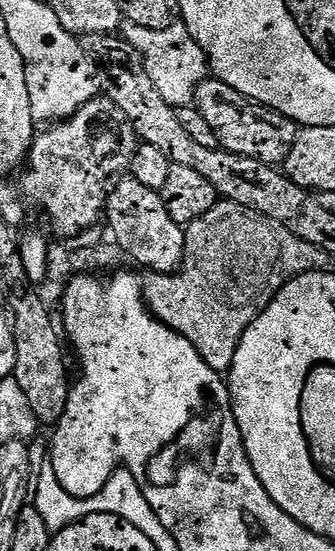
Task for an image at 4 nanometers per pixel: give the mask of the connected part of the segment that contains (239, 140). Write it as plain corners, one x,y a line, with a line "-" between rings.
205,78
196,88
194,108
212,127
215,143
226,152
261,160
263,164
283,165
296,141
298,125
289,116
274,112
262,104
247,100
230,86
215,78

